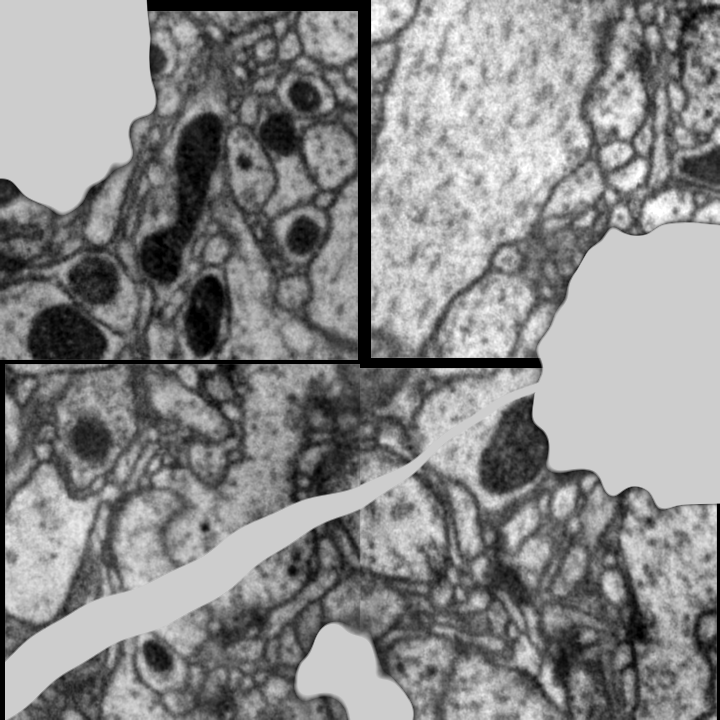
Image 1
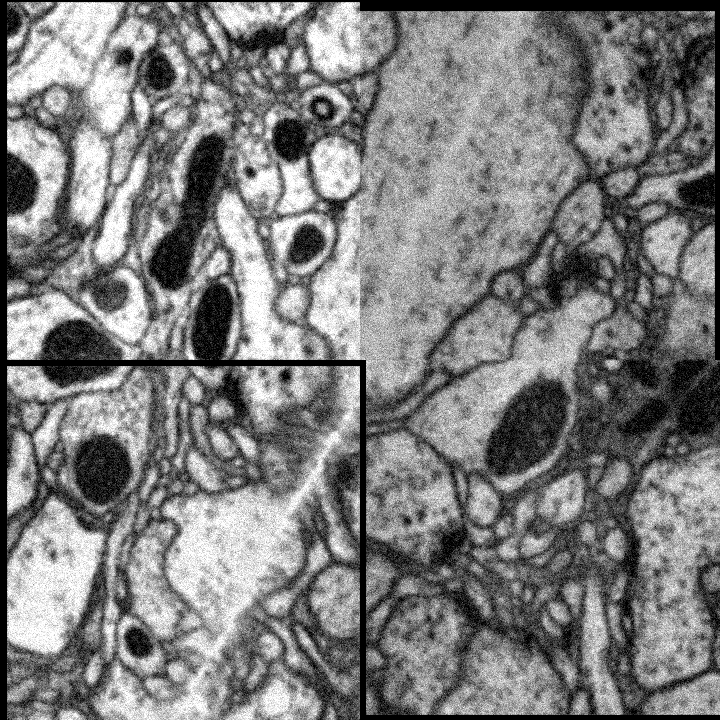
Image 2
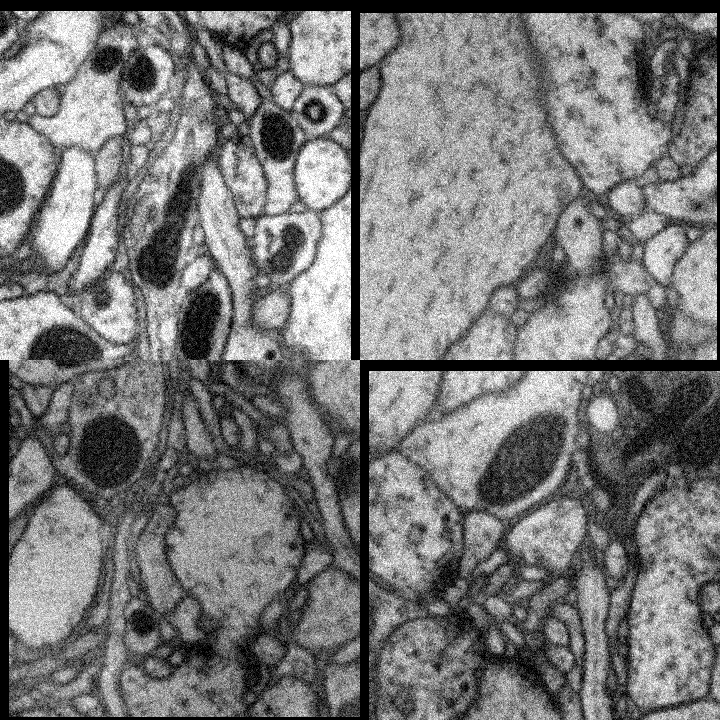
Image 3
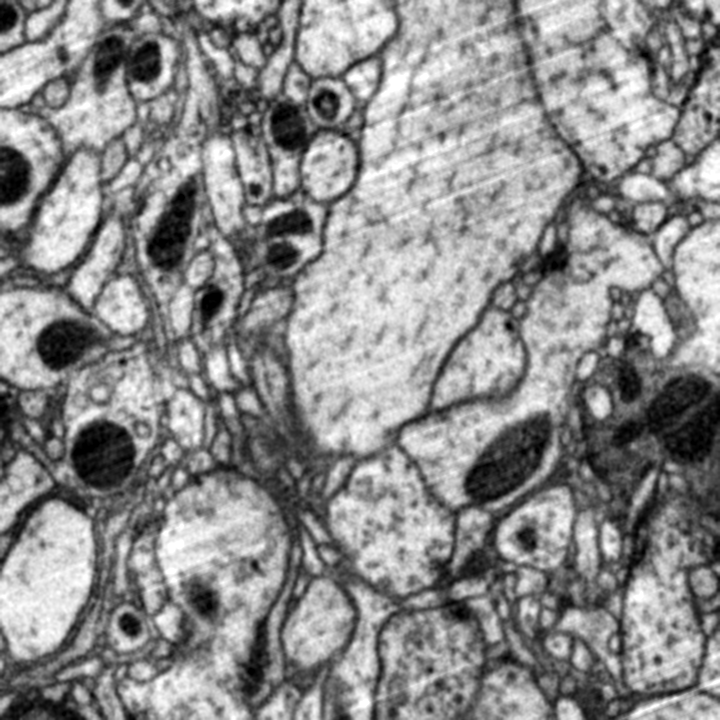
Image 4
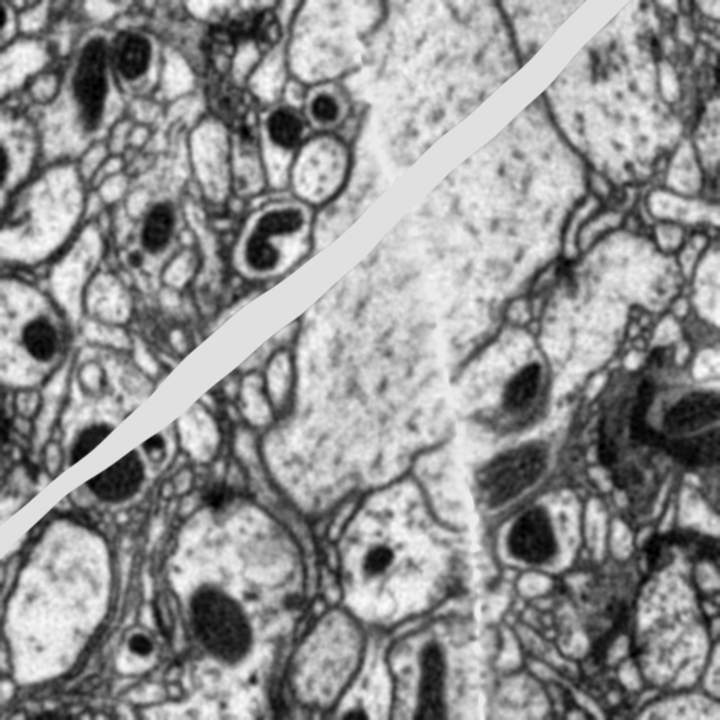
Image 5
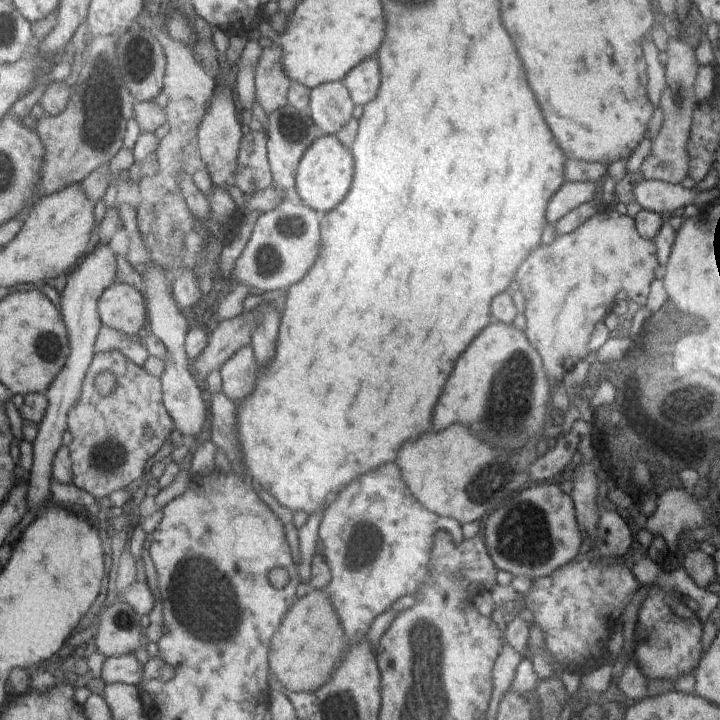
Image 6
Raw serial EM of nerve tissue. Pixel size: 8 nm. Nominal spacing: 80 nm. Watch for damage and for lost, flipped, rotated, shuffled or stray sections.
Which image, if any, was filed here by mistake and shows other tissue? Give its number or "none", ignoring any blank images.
none

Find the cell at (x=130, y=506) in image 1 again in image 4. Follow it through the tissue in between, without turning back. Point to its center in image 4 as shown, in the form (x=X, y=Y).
(x=153, y=592)

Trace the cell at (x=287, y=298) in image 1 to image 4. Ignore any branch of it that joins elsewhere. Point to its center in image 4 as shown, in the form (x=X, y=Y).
(x=270, y=306)

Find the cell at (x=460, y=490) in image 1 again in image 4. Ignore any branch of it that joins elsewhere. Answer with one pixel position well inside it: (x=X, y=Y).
(x=473, y=525)

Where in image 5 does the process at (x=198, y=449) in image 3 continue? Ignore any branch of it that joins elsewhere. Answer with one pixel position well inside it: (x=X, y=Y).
(x=199, y=435)

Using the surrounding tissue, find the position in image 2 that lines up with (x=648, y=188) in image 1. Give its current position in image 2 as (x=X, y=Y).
(x=647, y=212)

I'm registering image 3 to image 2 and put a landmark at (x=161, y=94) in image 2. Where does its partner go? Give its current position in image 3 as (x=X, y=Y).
(x=150, y=96)

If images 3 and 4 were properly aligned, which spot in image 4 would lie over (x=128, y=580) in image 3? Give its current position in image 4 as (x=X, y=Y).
(x=119, y=583)

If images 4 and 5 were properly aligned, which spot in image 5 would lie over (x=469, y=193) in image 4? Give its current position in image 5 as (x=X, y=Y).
(x=481, y=200)

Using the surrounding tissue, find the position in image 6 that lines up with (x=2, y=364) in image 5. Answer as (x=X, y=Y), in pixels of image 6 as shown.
(x=12, y=369)

